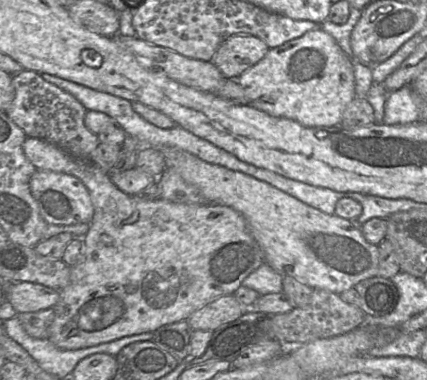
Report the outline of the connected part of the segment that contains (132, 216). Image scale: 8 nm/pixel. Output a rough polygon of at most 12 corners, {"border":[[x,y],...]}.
{"border":[[26,137],[87,188],[48,340],[152,333],[265,263],[228,206],[144,201]]}

